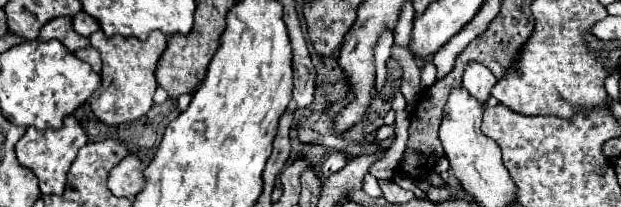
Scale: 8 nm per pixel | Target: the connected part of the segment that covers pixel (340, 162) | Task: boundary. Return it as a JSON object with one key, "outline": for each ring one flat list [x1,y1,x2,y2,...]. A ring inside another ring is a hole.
{"outline":[[336,152,336,154,332,154,330,158,326,158,326,160,324,160,324,166,322,166,320,174,318,174,320,184,324,184,332,174,340,172,340,170,346,166,346,162,348,162,348,156,344,156,342,152]]}

